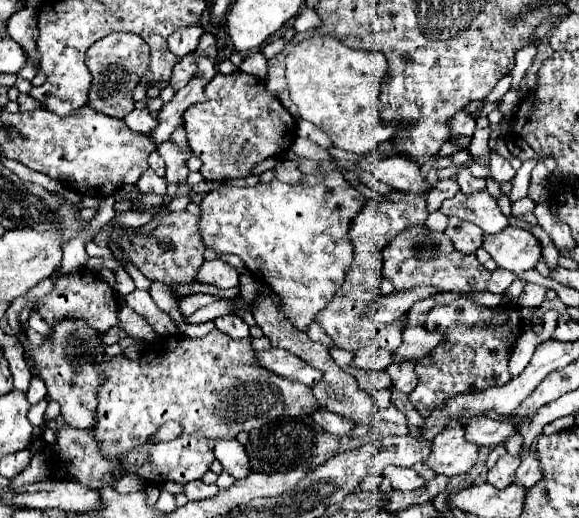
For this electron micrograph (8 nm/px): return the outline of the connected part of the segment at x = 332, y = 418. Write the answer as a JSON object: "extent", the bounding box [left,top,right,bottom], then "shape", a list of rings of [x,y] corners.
{"extent":[312,408,354,436],"shape":[[[324,408],[318,410],[318,412],[314,412],[312,418],[314,418],[314,422],[318,422],[322,428],[326,428],[328,432],[338,434],[338,436],[346,436],[346,434],[354,428],[354,424],[348,422],[348,418],[340,418],[338,414],[332,414],[332,412],[324,410]]]}

